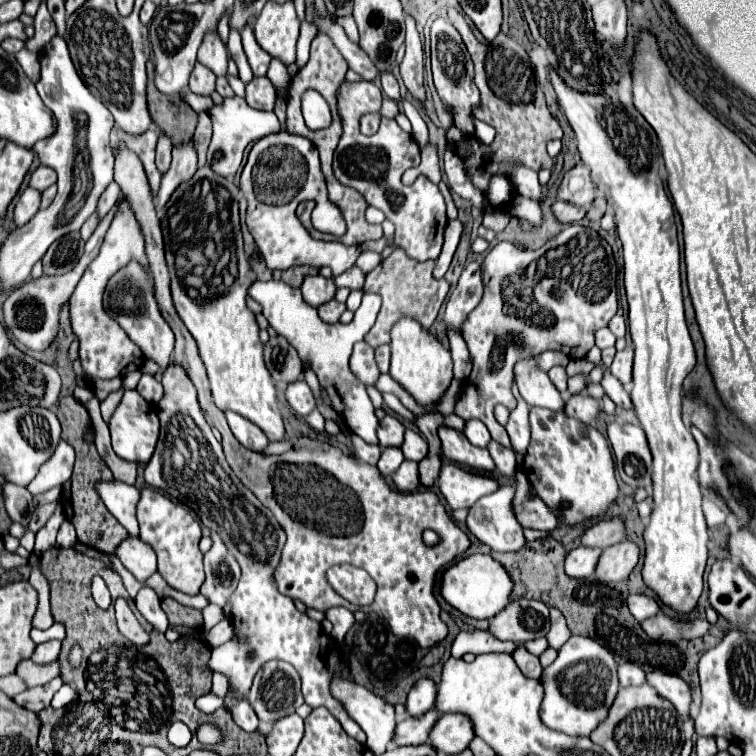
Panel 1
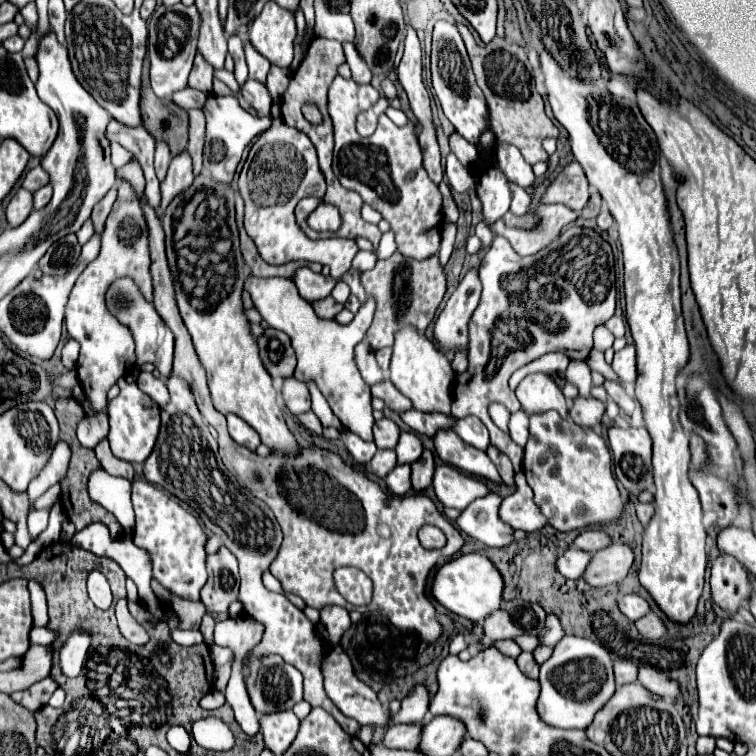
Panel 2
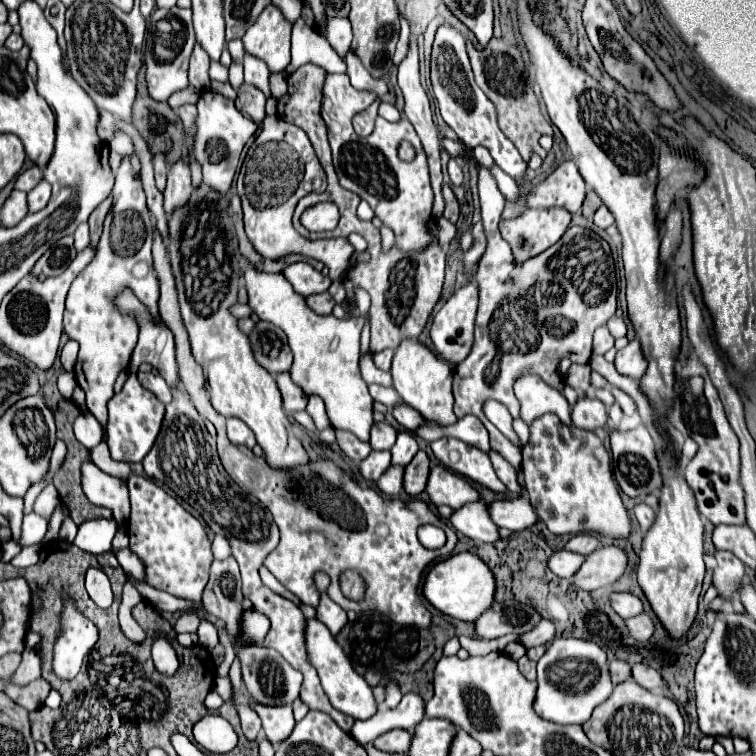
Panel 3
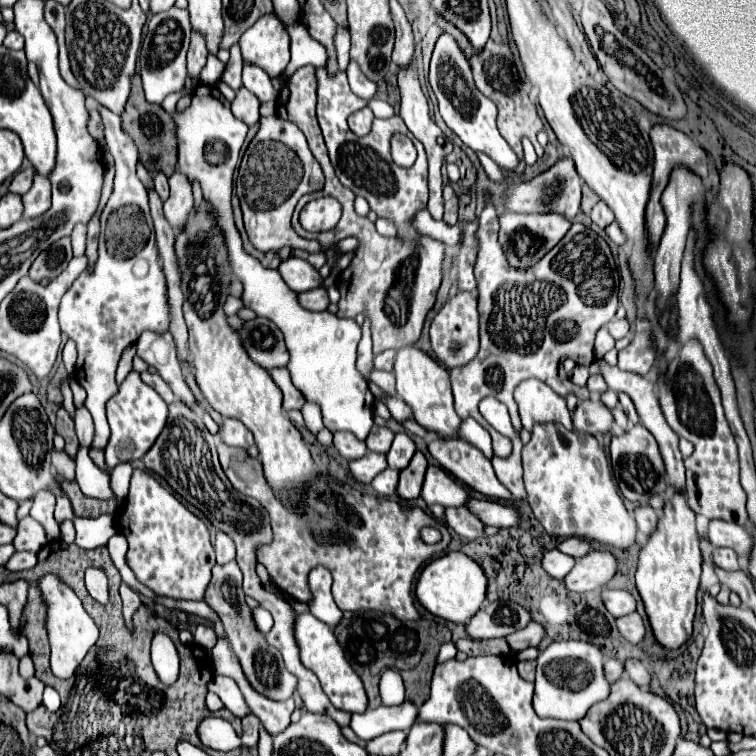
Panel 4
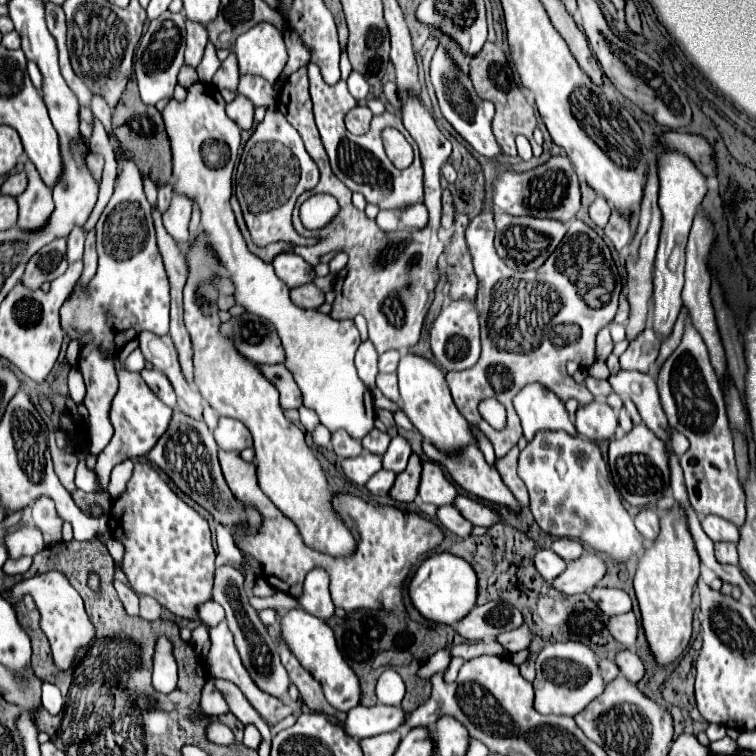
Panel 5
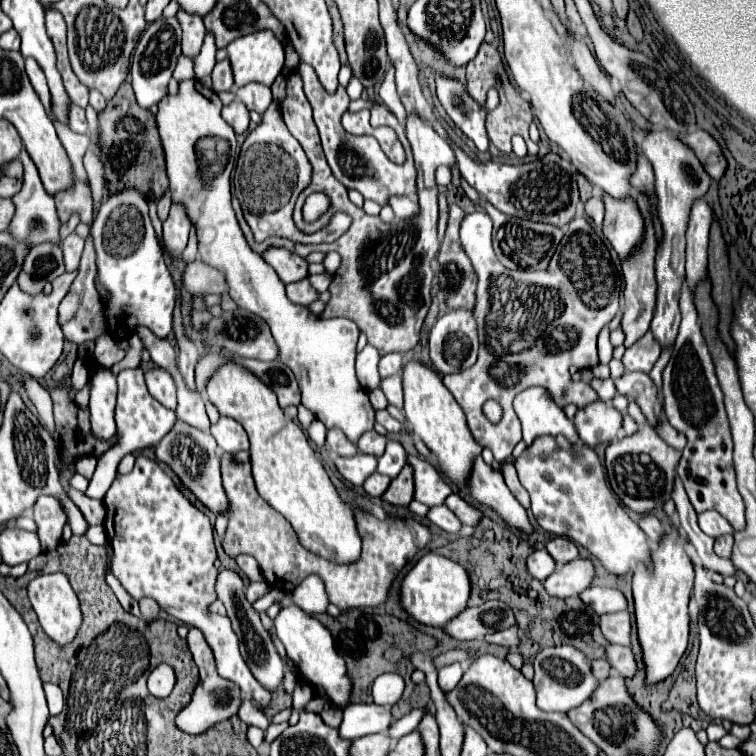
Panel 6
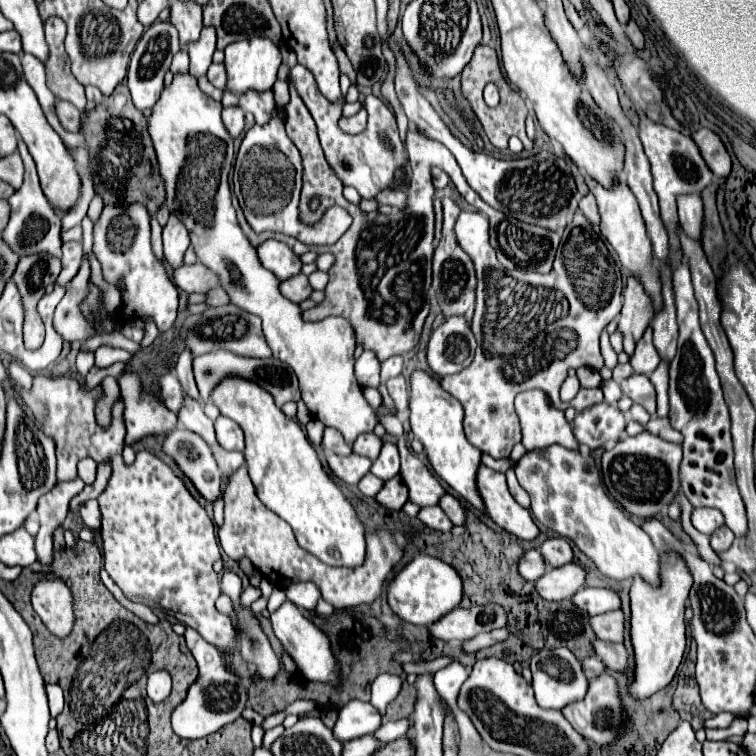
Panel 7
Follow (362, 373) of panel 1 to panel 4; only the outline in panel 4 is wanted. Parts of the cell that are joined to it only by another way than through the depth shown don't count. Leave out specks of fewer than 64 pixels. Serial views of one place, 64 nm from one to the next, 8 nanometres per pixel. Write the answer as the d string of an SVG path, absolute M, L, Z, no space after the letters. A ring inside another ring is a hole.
M372 368L372 370L370 370L370 374L368 374L368 380L370 380L370 382L374 382L376 386L380 386L386 394L390 394L390 396L394 396L394 394L396 394L392 372L382 372L382 370Z

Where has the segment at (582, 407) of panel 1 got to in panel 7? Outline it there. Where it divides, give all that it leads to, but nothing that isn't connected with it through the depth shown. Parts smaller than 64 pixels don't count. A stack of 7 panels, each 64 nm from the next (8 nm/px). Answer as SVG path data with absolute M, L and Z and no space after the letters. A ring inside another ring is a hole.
M606 402L578 412L572 424L576 440L590 450L604 446L608 440L618 440L624 426L624 414L616 406L610 406Z

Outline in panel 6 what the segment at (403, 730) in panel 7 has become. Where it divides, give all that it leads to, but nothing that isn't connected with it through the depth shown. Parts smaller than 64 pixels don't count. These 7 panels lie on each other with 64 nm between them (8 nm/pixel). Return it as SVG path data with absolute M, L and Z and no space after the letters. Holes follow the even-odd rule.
M424 706L424 708L412 710L412 712L406 714L404 718L396 720L396 722L392 724L392 728L388 728L388 736L392 736L394 740L398 740L398 738L410 734L412 730L418 728L418 724L420 724L420 720L424 718L424 714L434 714L434 706Z

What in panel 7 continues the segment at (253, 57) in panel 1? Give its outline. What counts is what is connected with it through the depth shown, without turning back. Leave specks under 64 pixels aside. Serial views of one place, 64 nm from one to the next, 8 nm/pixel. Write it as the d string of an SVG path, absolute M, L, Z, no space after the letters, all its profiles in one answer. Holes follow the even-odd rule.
M254 90L254 92L244 92L240 96L240 106L246 112L252 112L256 116L256 124L264 124L264 122L268 122L268 116L276 104L274 104L270 90L266 90L266 92Z

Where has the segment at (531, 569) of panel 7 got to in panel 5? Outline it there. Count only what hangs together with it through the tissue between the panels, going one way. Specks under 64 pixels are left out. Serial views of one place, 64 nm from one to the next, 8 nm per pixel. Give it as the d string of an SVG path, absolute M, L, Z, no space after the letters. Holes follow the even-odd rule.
M538 550L534 556L534 564L536 564L538 572L550 582L556 580L556 576L560 576L564 572L564 568L568 566L568 562L552 550Z

